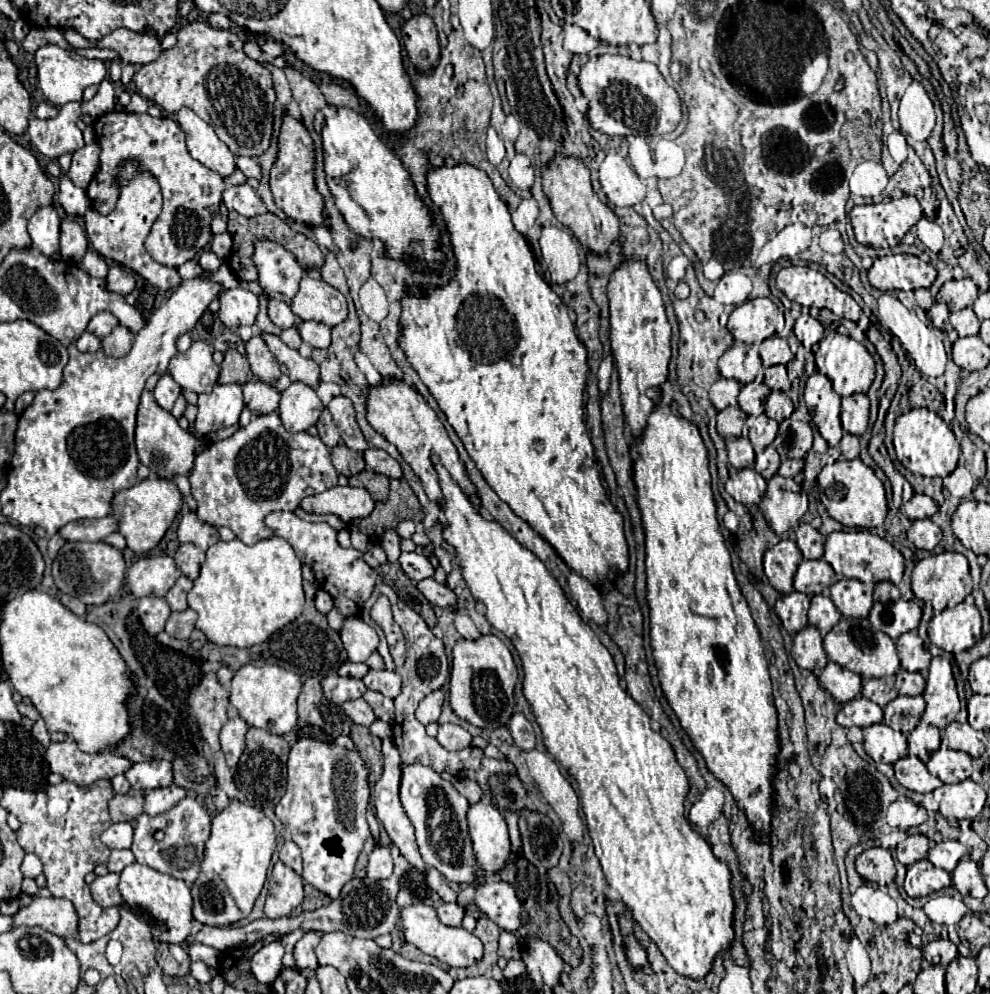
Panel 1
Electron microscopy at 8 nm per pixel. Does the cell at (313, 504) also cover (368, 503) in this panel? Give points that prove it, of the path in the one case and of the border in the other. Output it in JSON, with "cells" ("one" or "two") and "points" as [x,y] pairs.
{"cells":"one","points":[[342,507],[364,511]]}

